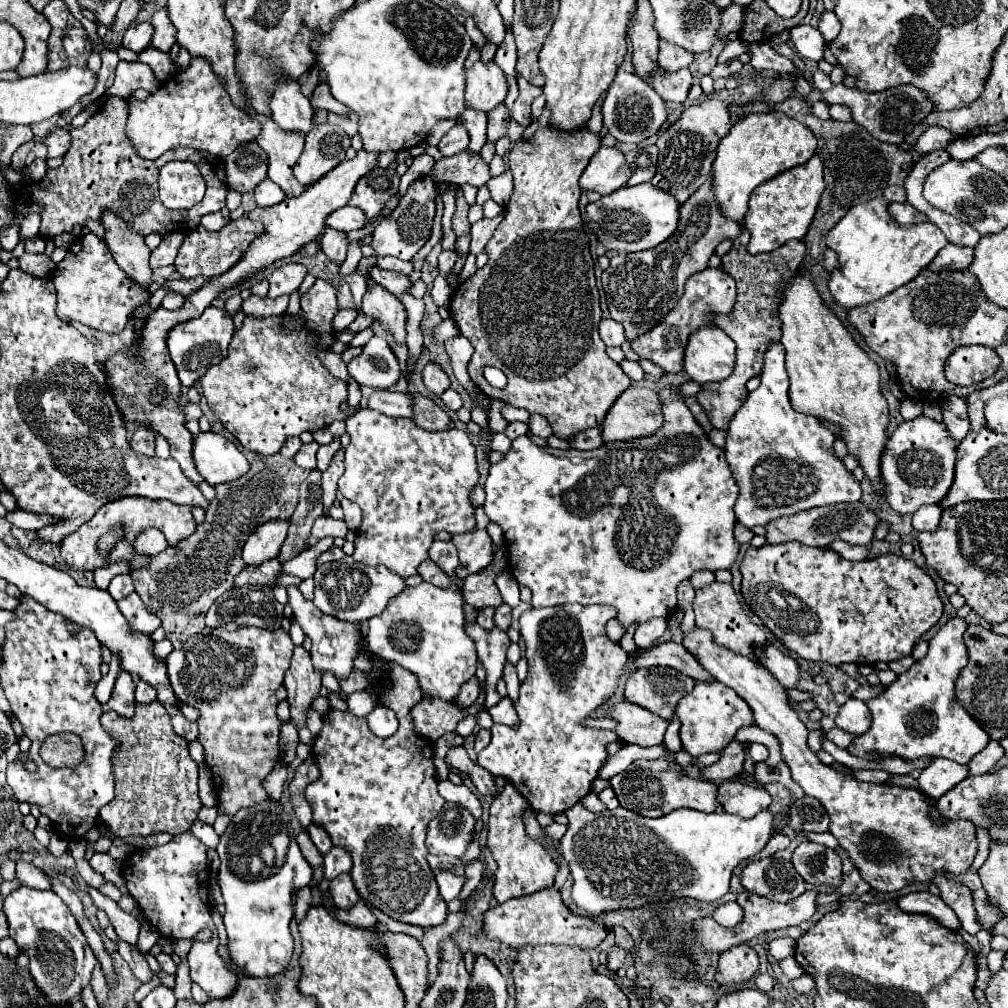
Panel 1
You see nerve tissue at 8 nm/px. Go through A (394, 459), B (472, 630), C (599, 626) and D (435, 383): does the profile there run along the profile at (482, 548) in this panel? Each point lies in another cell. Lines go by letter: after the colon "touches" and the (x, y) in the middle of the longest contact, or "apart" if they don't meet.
A: touches (464, 531)
B: apart
C: apart
D: apart

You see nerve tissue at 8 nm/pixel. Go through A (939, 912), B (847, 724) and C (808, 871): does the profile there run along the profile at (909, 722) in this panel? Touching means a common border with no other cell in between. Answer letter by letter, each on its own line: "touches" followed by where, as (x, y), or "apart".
A: apart
B: touches (870, 718)
C: apart

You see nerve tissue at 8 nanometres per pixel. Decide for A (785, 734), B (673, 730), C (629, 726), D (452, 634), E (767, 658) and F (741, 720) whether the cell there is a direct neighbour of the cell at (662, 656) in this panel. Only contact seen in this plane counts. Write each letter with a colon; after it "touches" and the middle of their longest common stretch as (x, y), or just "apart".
A: touches (697, 661)
B: apart
C: apart
D: apart
E: apart
F: touches (705, 680)

